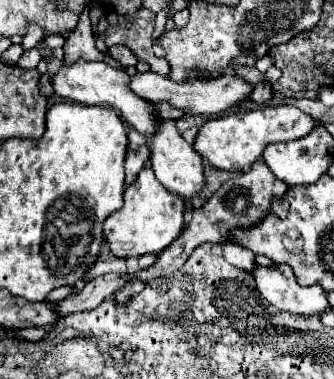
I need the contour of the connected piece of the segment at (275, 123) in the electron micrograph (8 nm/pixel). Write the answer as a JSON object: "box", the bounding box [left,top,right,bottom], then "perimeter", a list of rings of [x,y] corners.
{"box":[193,106,315,172],"perimeter":[[[273,106],[273,108],[259,108],[259,110],[239,110],[235,114],[217,116],[207,120],[197,138],[193,148],[211,162],[211,166],[227,172],[247,170],[265,150],[269,144],[279,142],[293,142],[297,138],[307,136],[315,128],[315,122],[303,114],[297,106]]]}

